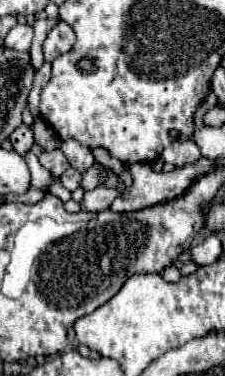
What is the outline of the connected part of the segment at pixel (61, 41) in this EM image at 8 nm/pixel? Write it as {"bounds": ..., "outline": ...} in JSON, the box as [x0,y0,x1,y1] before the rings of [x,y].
{"bounds":[43,20,75,62],"outline":[[[59,20],[57,26],[47,34],[45,42],[43,42],[43,54],[45,54],[45,62],[53,62],[57,56],[69,52],[75,44],[75,32],[73,28]]]}

